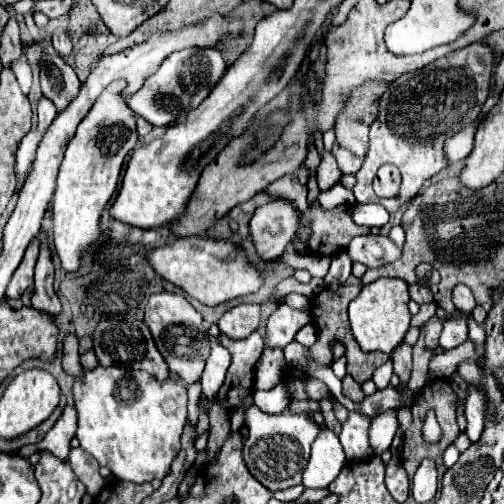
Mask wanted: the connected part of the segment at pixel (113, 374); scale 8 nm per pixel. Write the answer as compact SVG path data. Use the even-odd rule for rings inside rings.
M98 365L84 373L82 381L74 381L74 407L78 409L76 439L80 447L88 451L102 467L108 467L114 477L132 483L146 483L152 479L164 479L170 471L170 463L180 451L180 435L188 419L186 411L186 387L166 379L158 383L146 371L124 371L118 367Z

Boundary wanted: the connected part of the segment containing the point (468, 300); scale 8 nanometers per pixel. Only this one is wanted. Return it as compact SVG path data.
M458 285L458 287L454 289L452 301L454 301L454 305L456 305L458 309L462 309L462 311L466 311L466 313L470 313L470 311L474 309L474 305L476 305L474 295L472 295L472 291L470 291L466 285Z

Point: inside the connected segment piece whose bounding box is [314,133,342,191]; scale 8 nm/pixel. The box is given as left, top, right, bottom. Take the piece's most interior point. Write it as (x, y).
(328, 174)

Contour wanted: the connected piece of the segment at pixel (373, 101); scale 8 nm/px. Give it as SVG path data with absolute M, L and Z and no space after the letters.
M370 83L368 87L360 87L360 91L348 99L348 107L344 107L340 119L336 121L334 131L338 145L352 151L360 159L368 153L368 127L376 119L378 101L386 89L386 83Z

